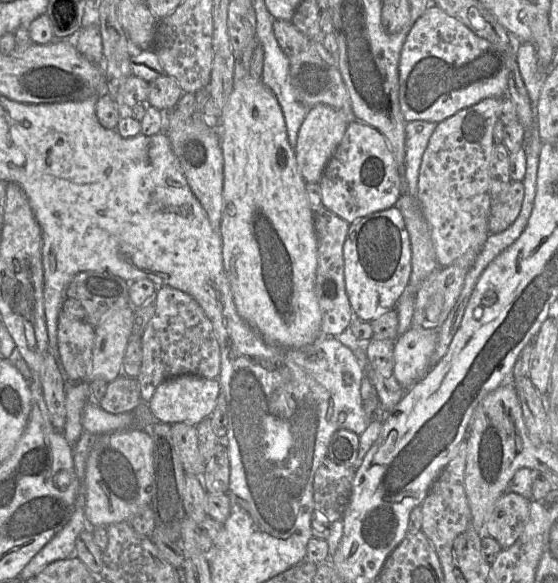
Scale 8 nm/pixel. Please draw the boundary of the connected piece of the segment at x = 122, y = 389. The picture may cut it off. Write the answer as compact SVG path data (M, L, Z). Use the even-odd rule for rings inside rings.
M120 375L108 383L99 406L111 414L122 414L132 413L142 402L137 379Z

